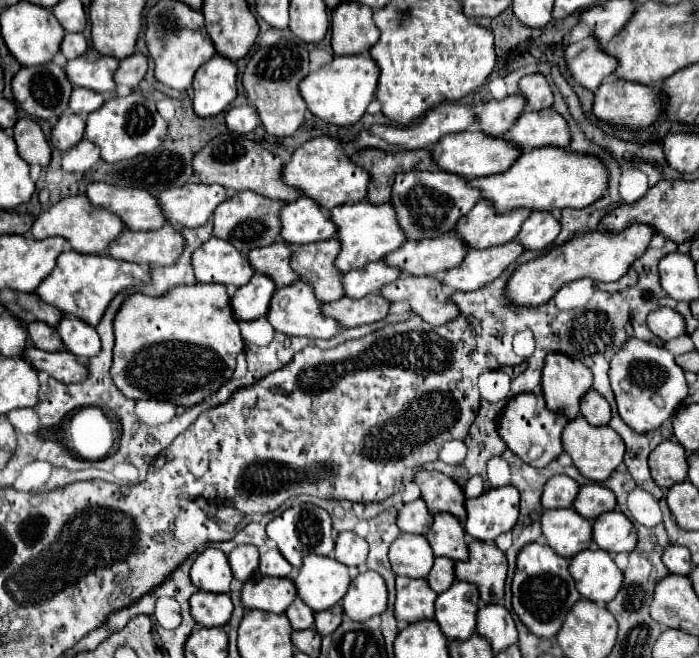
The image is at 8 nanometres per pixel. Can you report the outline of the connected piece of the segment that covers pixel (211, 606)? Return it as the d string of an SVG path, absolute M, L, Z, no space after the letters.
M197 591L189 603L195 621L205 627L223 627L233 613L233 601L227 593Z

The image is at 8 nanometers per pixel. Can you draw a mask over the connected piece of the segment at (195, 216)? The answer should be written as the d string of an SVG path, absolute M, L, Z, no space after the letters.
M191 183L185 187L169 187L157 195L159 207L169 225L185 229L205 225L215 207L227 199L227 191L219 185Z

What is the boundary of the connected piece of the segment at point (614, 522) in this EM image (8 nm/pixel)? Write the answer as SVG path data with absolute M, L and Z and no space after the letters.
M615 509L595 519L593 541L609 553L631 553L637 545L637 529L619 509Z

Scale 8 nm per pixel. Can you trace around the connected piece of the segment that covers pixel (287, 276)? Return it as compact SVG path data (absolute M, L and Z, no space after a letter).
M275 241L273 245L257 247L257 249L251 249L247 253L249 265L257 273L263 273L269 279L273 279L273 283L277 287L287 287L297 279L295 271L291 271L289 257L291 257L289 245L283 241Z

